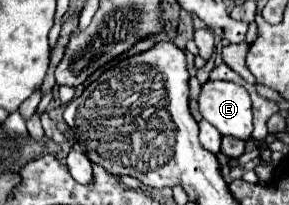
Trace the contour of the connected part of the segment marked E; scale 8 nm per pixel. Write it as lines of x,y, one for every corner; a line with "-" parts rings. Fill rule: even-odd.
205,81
199,93
199,113
221,135
245,141
253,131
249,93
231,81

